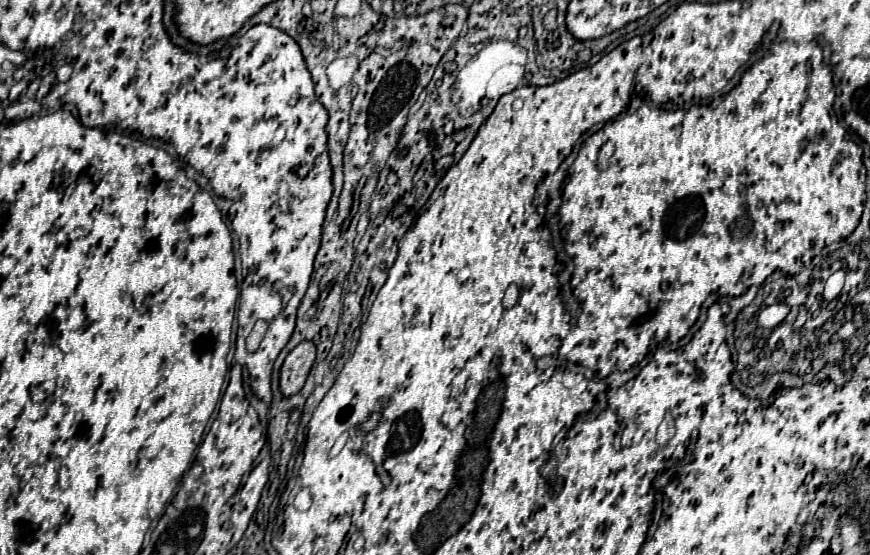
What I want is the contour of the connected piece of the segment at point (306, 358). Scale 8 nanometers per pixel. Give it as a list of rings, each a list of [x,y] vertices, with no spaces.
[[[300,342],[284,360],[280,370],[280,390],[284,396],[300,392],[306,382],[306,376],[316,360],[314,342]]]

